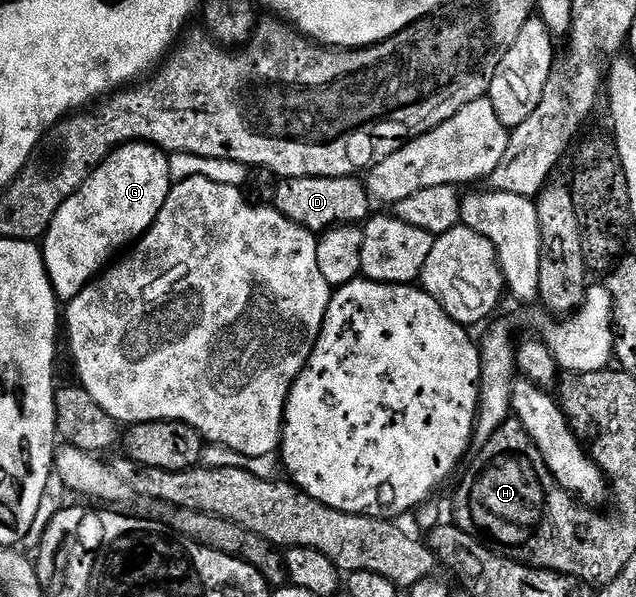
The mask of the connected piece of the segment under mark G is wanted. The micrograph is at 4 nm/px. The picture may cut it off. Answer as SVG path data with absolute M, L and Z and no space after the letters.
M127 143L91 174L91 178L80 191L69 197L65 205L61 205L42 244L43 258L47 260L47 271L51 274L51 283L54 284L55 293L60 300L78 300L82 296L79 294L86 289L87 282L91 278L94 280L112 262L110 259L122 247L130 248L136 241L142 240L143 236L159 222L173 190L171 163L167 159L170 159L168 152L155 147L152 143Z

